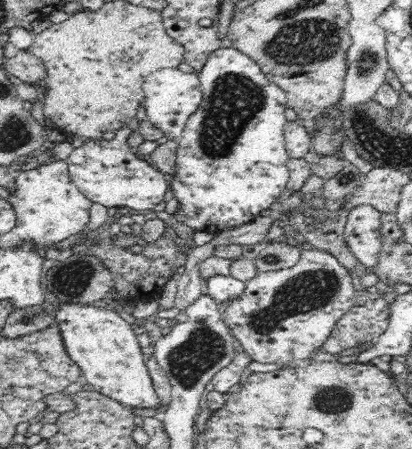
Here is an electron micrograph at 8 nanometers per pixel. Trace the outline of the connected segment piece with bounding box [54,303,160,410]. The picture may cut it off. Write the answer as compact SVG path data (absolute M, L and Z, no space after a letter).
M56 304L54 318L67 353L82 372L83 383L124 407L160 410L160 399L130 323L115 311L89 304Z

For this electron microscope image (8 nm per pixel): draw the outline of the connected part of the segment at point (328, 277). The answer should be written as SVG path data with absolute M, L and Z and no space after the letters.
M323 248L303 250L300 260L294 266L277 271L258 272L254 278L243 283L245 289L240 297L230 300L230 305L222 313L223 318L250 360L264 365L286 365L292 361L300 365L307 363L326 342L336 322L354 307L351 299L356 296L350 273L338 264L336 257Z

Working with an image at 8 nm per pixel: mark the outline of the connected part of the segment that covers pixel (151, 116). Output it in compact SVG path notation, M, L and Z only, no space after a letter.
M177 68L157 69L145 78L144 102L148 120L165 134L165 139L178 139L188 117L198 110L203 92L197 73L184 73Z

